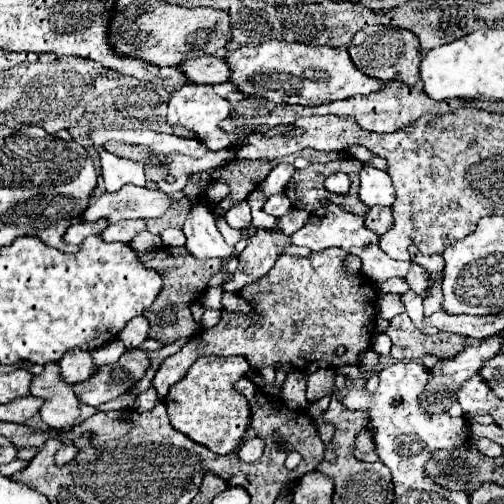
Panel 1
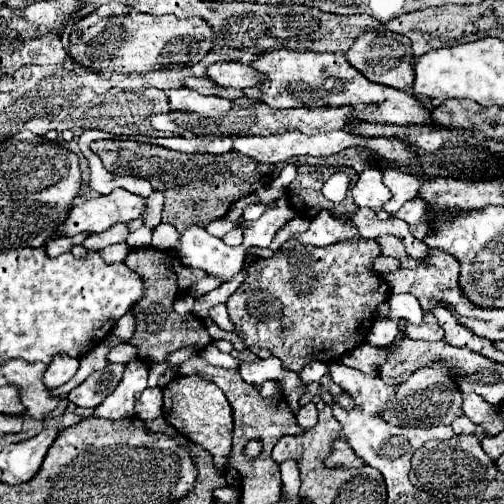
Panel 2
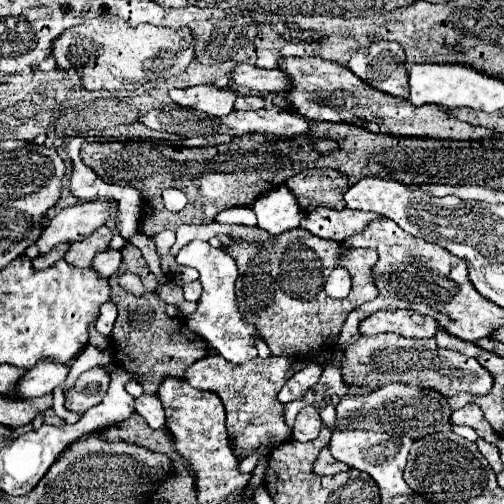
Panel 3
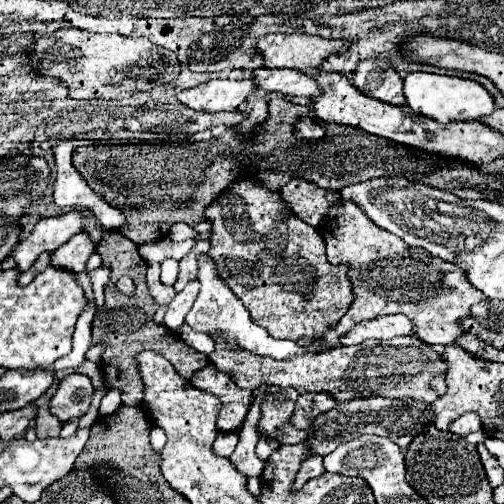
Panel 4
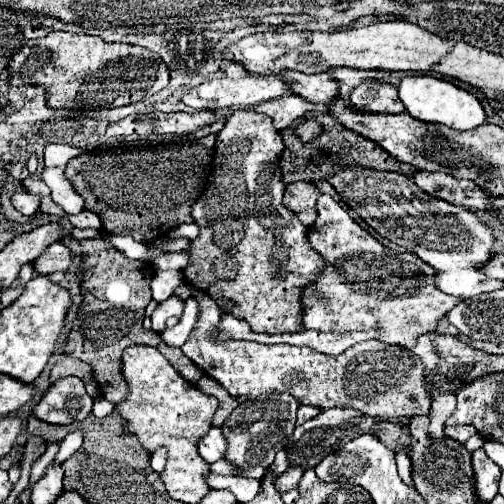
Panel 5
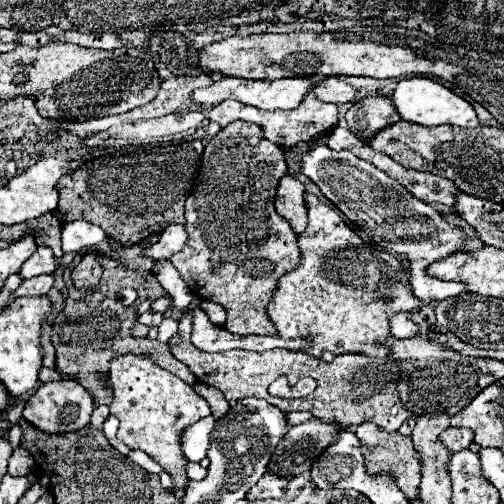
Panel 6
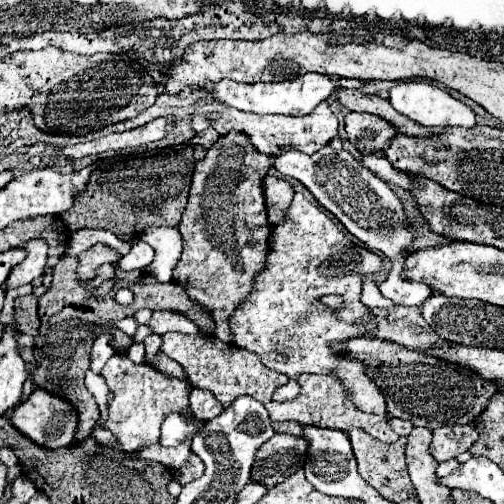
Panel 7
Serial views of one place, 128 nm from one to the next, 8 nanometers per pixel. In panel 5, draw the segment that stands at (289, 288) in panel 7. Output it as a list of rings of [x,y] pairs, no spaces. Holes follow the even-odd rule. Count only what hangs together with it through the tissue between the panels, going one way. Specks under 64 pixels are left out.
[[[328,194],[318,196],[316,210],[318,218],[308,228],[308,240],[324,258],[324,268],[300,296],[302,326],[306,330],[314,328],[334,334],[378,330],[380,342],[412,348],[416,336],[434,332],[436,322],[446,316],[448,308],[460,302],[460,298],[444,296],[444,292],[434,288],[432,276],[436,274],[416,254],[382,246]]]

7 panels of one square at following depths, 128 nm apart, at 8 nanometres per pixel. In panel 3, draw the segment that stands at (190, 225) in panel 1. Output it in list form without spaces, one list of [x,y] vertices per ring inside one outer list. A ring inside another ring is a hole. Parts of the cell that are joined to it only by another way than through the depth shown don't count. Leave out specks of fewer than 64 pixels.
[[[194,240],[186,244],[176,258],[178,258],[178,264],[196,268],[200,284],[202,284],[202,296],[198,300],[198,308],[194,310],[194,314],[186,318],[186,326],[194,334],[202,336],[212,348],[218,350],[222,358],[230,362],[244,362],[244,360],[256,358],[256,340],[262,340],[262,336],[258,334],[254,324],[248,324],[242,318],[238,310],[236,296],[234,296],[234,280],[238,276],[236,262],[226,252],[222,252],[220,248],[212,248],[204,240]]]

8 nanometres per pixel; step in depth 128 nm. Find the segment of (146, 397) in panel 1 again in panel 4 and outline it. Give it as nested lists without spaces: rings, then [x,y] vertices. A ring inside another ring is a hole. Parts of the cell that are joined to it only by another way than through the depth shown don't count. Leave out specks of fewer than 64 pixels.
[[[152,428],[152,432],[150,432],[150,444],[152,444],[154,452],[162,452],[162,448],[166,444],[166,436],[164,436],[162,428]]]

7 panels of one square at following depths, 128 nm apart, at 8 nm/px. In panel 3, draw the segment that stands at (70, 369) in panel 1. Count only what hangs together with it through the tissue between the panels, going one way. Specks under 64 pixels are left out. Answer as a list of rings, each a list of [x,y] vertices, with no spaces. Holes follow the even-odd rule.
[[[40,360],[34,368],[26,370],[26,374],[18,380],[18,386],[4,396],[12,400],[28,400],[50,394],[58,384],[62,384],[68,376],[68,368],[64,364],[56,364],[50,360]]]

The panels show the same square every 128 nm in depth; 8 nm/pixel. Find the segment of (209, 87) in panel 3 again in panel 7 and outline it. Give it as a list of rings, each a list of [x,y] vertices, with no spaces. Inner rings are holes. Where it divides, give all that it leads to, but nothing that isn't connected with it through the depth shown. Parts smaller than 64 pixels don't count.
[[[304,74],[294,80],[278,82],[278,84],[238,84],[232,80],[220,80],[214,84],[212,94],[218,102],[234,106],[238,110],[248,110],[254,114],[288,114],[288,116],[306,116],[316,108],[320,102],[336,96],[338,88],[360,88],[368,84],[366,80],[356,78],[338,78],[336,82],[324,74]]]

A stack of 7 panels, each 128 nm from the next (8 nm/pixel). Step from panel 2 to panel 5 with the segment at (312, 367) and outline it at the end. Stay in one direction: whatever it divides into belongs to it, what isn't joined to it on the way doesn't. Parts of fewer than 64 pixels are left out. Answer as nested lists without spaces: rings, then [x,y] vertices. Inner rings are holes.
[[[288,392],[276,396],[260,396],[256,400],[244,400],[238,404],[238,408],[228,416],[228,420],[220,428],[228,442],[224,460],[238,468],[238,476],[248,476],[256,480],[264,478],[268,466],[274,460],[274,454],[282,450],[292,438],[296,426],[296,410],[296,398],[292,398],[292,394]]]

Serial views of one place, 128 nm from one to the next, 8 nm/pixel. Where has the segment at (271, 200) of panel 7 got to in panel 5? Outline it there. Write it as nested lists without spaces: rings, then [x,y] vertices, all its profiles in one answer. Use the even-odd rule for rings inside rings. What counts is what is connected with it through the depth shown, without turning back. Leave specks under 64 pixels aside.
[[[292,182],[286,184],[282,204],[308,228],[316,220],[316,196],[320,196],[320,190],[312,182]]]

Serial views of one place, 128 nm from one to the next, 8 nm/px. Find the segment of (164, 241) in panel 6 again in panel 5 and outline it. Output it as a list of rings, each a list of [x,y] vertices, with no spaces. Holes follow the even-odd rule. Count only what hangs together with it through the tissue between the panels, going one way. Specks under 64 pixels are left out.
[[[192,222],[192,224],[178,224],[176,228],[172,228],[168,232],[168,238],[170,240],[180,240],[180,238],[186,238],[186,240],[194,240],[198,236],[200,228]]]

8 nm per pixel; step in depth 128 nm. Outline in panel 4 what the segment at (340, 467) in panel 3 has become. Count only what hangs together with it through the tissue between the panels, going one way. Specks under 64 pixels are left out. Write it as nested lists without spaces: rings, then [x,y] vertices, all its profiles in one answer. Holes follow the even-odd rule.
[[[310,456],[300,464],[300,470],[294,476],[294,484],[292,484],[292,492],[298,492],[304,482],[308,482],[310,478],[316,478],[324,474],[324,466],[322,466],[322,458],[320,456]]]

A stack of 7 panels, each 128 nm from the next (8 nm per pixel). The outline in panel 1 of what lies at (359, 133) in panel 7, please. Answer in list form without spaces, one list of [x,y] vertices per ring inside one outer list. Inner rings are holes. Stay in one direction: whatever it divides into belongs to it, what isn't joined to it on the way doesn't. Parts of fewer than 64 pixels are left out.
[[[368,26],[360,32],[356,32],[354,40],[348,46],[348,54],[358,70],[364,74],[378,78],[382,82],[390,80],[400,80],[408,86],[418,86],[420,82],[420,44],[416,36],[408,30],[402,28],[392,28],[392,26]]]

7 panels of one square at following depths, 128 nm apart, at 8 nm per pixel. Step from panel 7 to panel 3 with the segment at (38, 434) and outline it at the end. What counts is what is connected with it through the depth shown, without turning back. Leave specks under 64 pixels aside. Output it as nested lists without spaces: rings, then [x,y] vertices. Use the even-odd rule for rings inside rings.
[[[92,368],[80,374],[74,386],[66,392],[66,408],[72,412],[86,412],[92,406],[100,404],[110,384],[110,376],[102,368]]]

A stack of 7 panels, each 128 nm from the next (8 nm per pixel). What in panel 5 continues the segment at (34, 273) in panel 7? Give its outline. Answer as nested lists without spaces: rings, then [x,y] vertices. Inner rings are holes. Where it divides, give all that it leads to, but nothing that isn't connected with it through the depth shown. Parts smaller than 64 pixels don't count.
[[[54,242],[50,244],[34,262],[34,272],[36,274],[52,274],[52,272],[64,272],[68,270],[68,266],[72,264],[72,256],[70,250],[62,244],[62,242]]]

